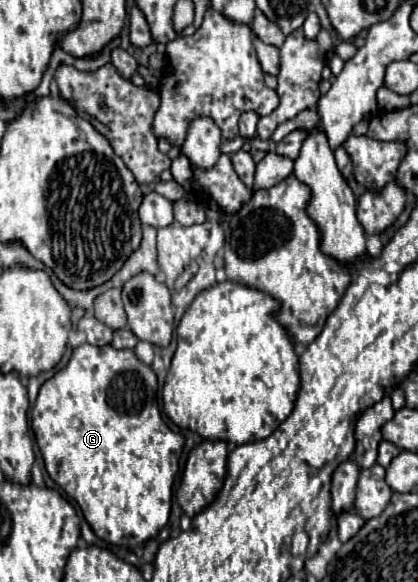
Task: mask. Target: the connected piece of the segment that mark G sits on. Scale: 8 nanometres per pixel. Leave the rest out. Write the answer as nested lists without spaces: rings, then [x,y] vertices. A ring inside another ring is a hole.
[[[80,344],[78,348],[72,350],[72,356],[68,360],[68,364],[58,370],[50,380],[46,380],[40,386],[38,392],[38,400],[32,408],[32,430],[36,436],[36,444],[42,452],[44,458],[44,466],[50,474],[50,478],[64,488],[64,492],[76,500],[76,504],[82,508],[82,514],[86,518],[86,522],[92,526],[92,530],[96,532],[98,538],[110,542],[110,544],[118,544],[118,546],[126,546],[126,548],[136,548],[140,544],[144,544],[146,540],[150,540],[152,536],[156,536],[168,522],[170,516],[170,502],[172,502],[172,486],[174,486],[174,476],[178,472],[178,458],[182,454],[182,446],[184,446],[184,436],[174,434],[162,420],[160,416],[160,408],[156,402],[156,374],[152,372],[150,366],[146,366],[142,360],[138,360],[138,356],[134,354],[134,350],[124,348],[118,350],[112,344],[106,346],[92,346],[92,344]]]

